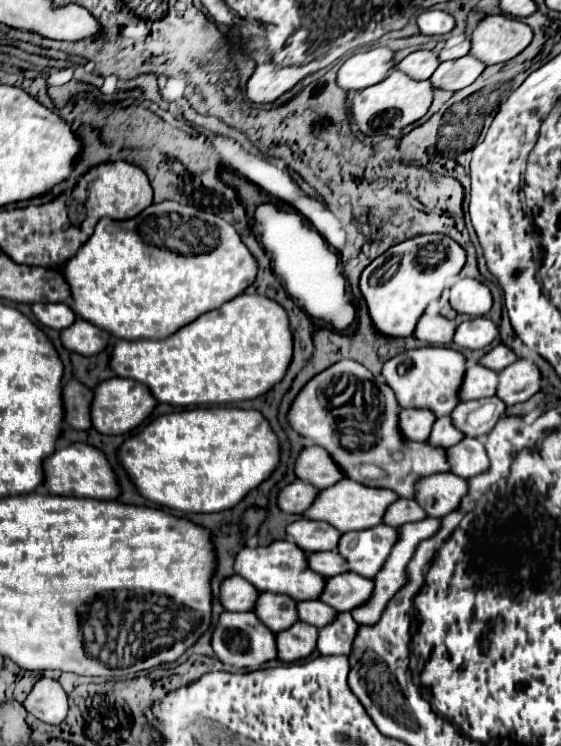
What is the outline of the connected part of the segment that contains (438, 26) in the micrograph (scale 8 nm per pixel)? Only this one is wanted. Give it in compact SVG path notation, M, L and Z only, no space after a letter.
M425 10L417 16L417 26L419 32L425 36L435 36L435 34L447 34L453 30L455 20L451 14L441 12L441 10Z

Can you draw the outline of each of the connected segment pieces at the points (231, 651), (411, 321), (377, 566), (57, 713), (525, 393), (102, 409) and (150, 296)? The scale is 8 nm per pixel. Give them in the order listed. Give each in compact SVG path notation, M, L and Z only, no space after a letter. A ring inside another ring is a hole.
M223 612L219 616L219 622L213 626L211 648L223 664L231 664L237 668L247 668L247 670L255 670L263 662L277 658L275 634L269 628L265 628L255 618L253 612Z
M425 234L391 246L385 254L375 258L361 272L359 278L359 290L365 298L373 330L379 336L389 336L389 338L411 336L425 306L433 298L441 296L441 292L445 290L445 282L451 276L457 276L463 264L465 264L465 250L449 236ZM421 250L425 254L423 262L419 262Z
M379 524L371 530L343 534L343 538L339 538L337 552L347 558L351 572L363 574L363 578L373 578L381 570L395 540L397 530L387 524Z
M39 678L23 702L25 710L47 724L61 724L67 716L67 694L53 678Z
M517 360L499 372L495 396L501 398L505 406L513 406L517 402L529 400L539 390L541 390L539 368L527 360Z
M109 378L93 388L93 402L89 414L93 428L99 434L125 434L137 428L151 414L155 404L157 404L155 398L149 394L149 390L143 384L125 378Z
M161 202L161 204L151 204L139 216L131 218L131 224L127 224L127 222L119 224L119 226L123 226L123 230L117 232L117 234L111 234L111 232L105 230L109 224L115 224L115 222L113 220L101 220L97 224L97 228L95 228L95 234L79 248L79 252L73 258L69 258L63 264L61 272L63 272L65 282L69 284L69 290L71 290L71 304L69 304L69 308L75 312L75 316L87 320L89 324L93 324L93 326L97 326L97 328L101 328L105 332L109 332L113 338L121 338L121 340L139 340L139 338L163 340L163 338L167 338L167 334L171 336L173 332L177 332L183 324L189 324L191 318L197 318L199 314L215 310L223 302L239 296L255 280L255 274L257 274L255 258L251 256L247 246L241 242L237 230L229 222L225 222L223 218L219 218L215 214L209 214L209 212L205 214L205 212L201 212L201 210L193 208L193 206L183 206L179 202Z

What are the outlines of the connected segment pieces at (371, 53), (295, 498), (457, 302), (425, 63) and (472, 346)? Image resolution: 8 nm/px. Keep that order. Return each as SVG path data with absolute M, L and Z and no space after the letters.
M375 46L353 54L337 72L337 84L343 90L363 90L381 82L393 66L393 50Z
M291 482L277 494L277 508L281 512L291 512L291 514L301 514L311 506L311 500L315 498L317 488L313 488L307 482Z
M461 278L453 288L449 296L451 306L459 314L469 314L469 316L485 316L491 310L493 298L489 288L473 278Z
M415 50L409 56L405 56L397 68L401 72L405 72L407 76L411 76L413 80L427 80L431 78L431 74L435 72L435 68L439 66L437 54L431 50Z
M487 318L465 320L457 326L453 334L453 346L461 350L483 350L497 338L497 326Z

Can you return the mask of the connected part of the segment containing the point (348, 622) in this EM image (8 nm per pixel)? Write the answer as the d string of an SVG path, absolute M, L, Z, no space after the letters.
M337 612L335 622L319 628L317 636L317 650L321 654L343 654L351 652L351 642L357 632L357 622L351 618L349 612Z

